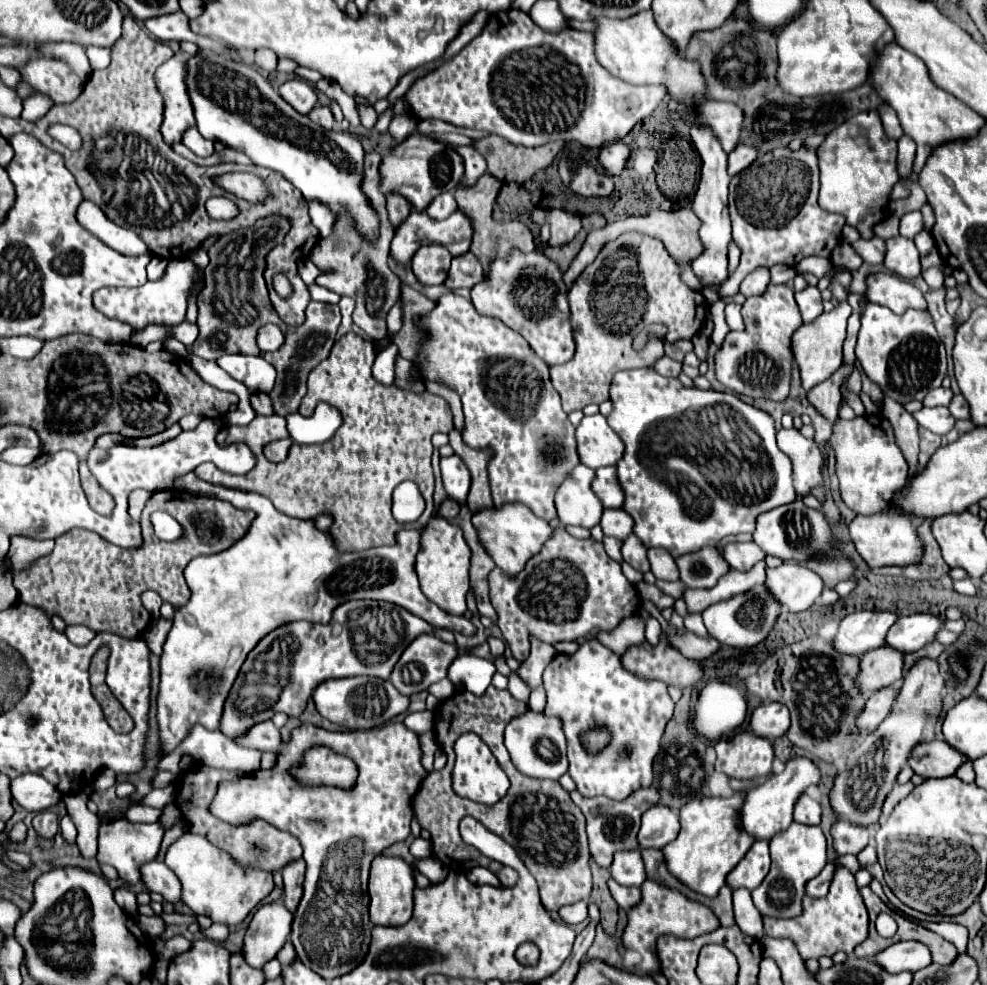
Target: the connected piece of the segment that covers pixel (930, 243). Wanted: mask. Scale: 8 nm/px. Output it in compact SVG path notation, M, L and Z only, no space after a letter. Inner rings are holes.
M922 230L917 235L917 249L920 253L920 256L926 255L933 247L935 243L930 233L927 233L926 230Z

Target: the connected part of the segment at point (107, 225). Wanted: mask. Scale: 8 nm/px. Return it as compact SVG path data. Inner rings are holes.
M83 201L77 207L77 221L89 229L89 233L93 233L99 241L103 241L105 245L109 245L111 249L123 253L123 255L141 255L141 253L149 253L149 247L141 241L141 237L129 229L123 229L119 225L115 225L113 221L109 221L105 217L105 213L101 213L101 209L97 205L93 205L91 201Z

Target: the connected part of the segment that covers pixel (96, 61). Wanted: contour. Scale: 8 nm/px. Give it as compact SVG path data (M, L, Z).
M89 46L86 54L93 70L104 69L109 66L111 61L111 49Z

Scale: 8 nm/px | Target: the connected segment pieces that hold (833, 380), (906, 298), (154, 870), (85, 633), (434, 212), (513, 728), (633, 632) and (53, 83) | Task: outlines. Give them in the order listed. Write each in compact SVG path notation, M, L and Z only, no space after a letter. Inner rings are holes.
M843 363L827 381L815 385L809 391L809 401L811 405L827 419L827 421L835 421L837 419L837 411L839 411L839 403L841 403L841 385L849 379L851 371L853 371L853 363Z
M875 273L867 277L867 299L875 305L883 305L893 313L901 315L909 309L927 311L927 301L923 293L909 281L891 275L891 273Z
M153 859L141 865L141 881L147 885L149 891L161 893L165 901L171 901L171 903L181 901L181 883L163 861Z
M67 625L65 635L69 637L69 641L73 645L79 645L79 647L87 645L95 637L95 633L91 629L85 629L85 625Z
M443 193L443 195L435 197L435 199L429 203L427 213L429 213L433 219L445 219L445 217L449 217L455 209L457 209L457 201L455 201L453 193Z
M531 709L525 715L515 717L505 729L505 747L511 755L513 765L519 773L535 779L559 779L567 771L567 757L565 757L565 737L561 731L561 721L557 717L545 717L543 713L533 713ZM547 737L555 745L555 759L547 761L537 749L537 739Z
M641 609L639 617L637 619L625 619L617 631L611 631L611 633L599 633L599 641L603 645L607 645L609 649L615 649L619 655L623 655L629 647L633 645L641 645L645 641L645 619L649 617L649 613L645 609Z
M31 57L23 67L17 67L17 71L33 89L49 95L59 105L77 99L83 89L83 81L69 69L67 63L49 57Z

